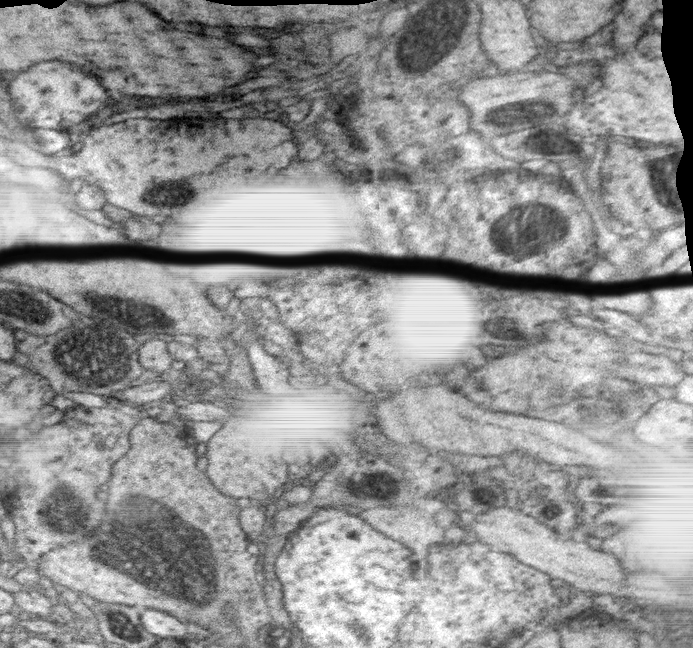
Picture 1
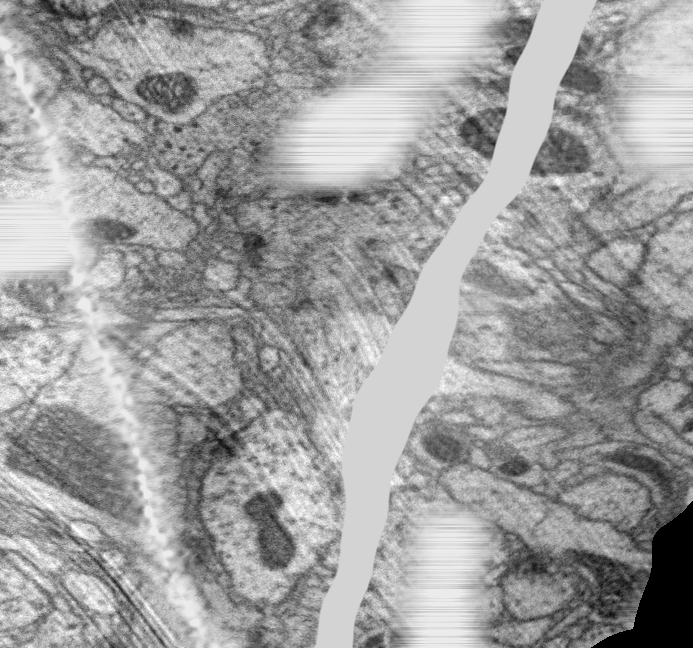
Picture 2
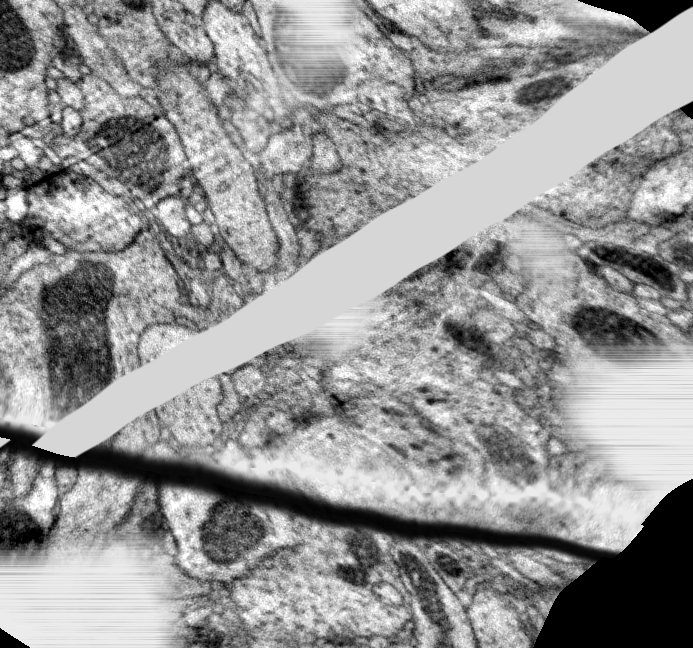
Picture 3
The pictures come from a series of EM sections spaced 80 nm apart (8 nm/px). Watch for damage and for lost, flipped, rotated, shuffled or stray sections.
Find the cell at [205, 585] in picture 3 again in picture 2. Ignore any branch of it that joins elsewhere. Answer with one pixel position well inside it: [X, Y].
[222, 613]

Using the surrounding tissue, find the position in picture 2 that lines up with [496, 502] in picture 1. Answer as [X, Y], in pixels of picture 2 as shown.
[456, 455]

